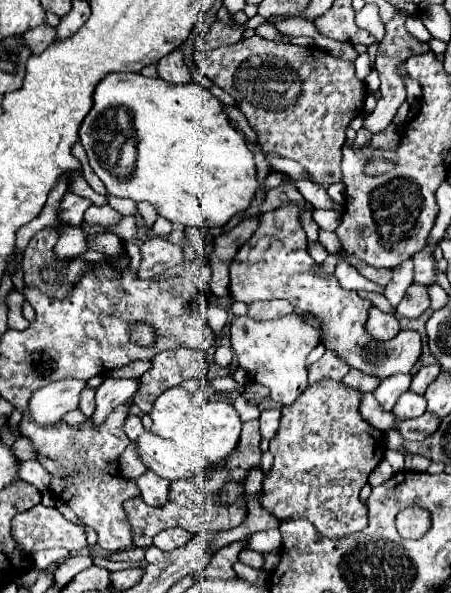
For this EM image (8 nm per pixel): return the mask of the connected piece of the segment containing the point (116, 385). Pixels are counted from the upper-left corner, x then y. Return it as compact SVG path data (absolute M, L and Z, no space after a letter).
M107 376L103 384L95 390L95 400L97 400L97 410L93 414L95 424L101 424L107 414L117 408L119 404L129 402L129 398L139 390L139 380L137 378L113 378Z

